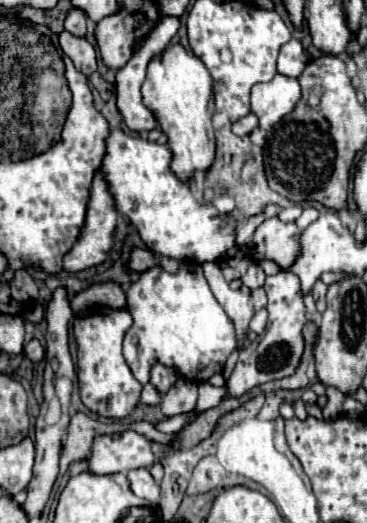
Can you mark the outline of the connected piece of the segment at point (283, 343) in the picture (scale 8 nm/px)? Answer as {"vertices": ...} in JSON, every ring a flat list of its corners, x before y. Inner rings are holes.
{"vertices":[[279,272,275,276,267,276,263,288,265,288,267,300,269,300,267,302,269,320,267,320,265,332,261,336,257,336,257,340,251,342,247,346,247,350,239,352,235,370,225,382,225,388,227,388,225,398,239,398,255,386,291,376,301,362,301,354,303,354,303,346,305,346,303,338,301,338,301,328,307,322,307,314,305,314,303,294,299,290,299,278,295,278,295,274,291,274,291,272]]}

